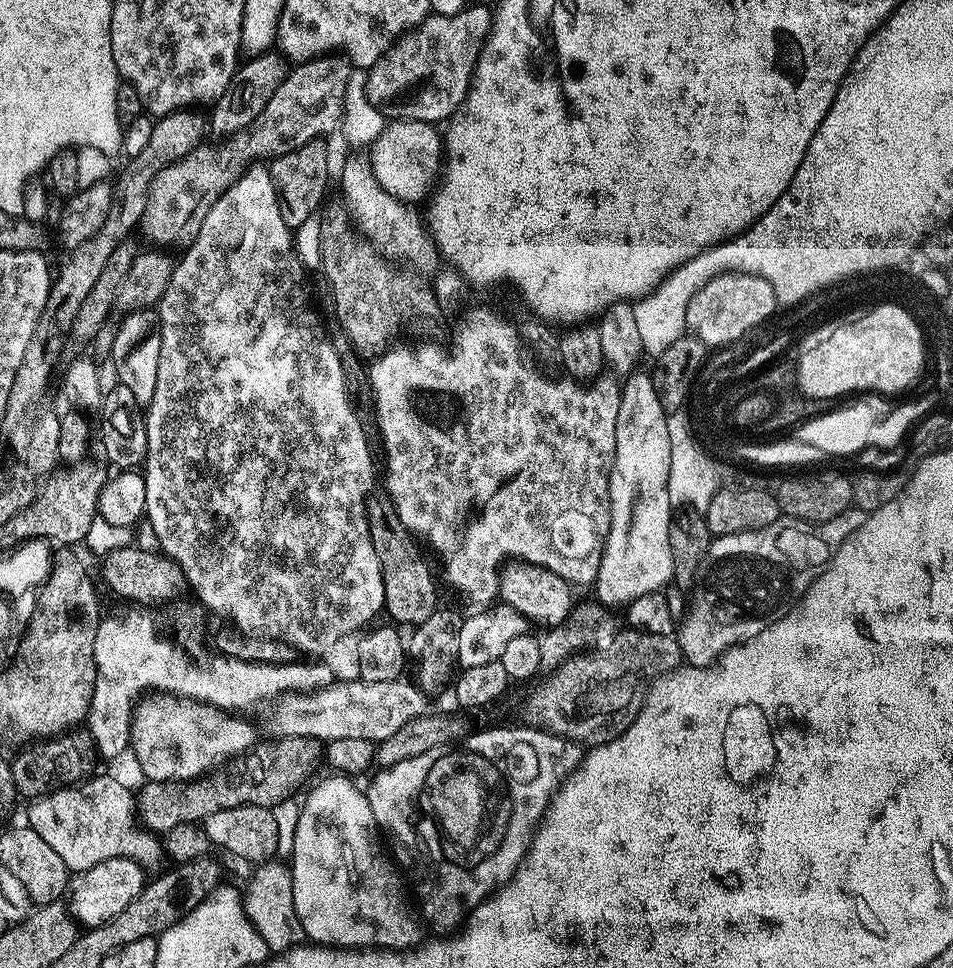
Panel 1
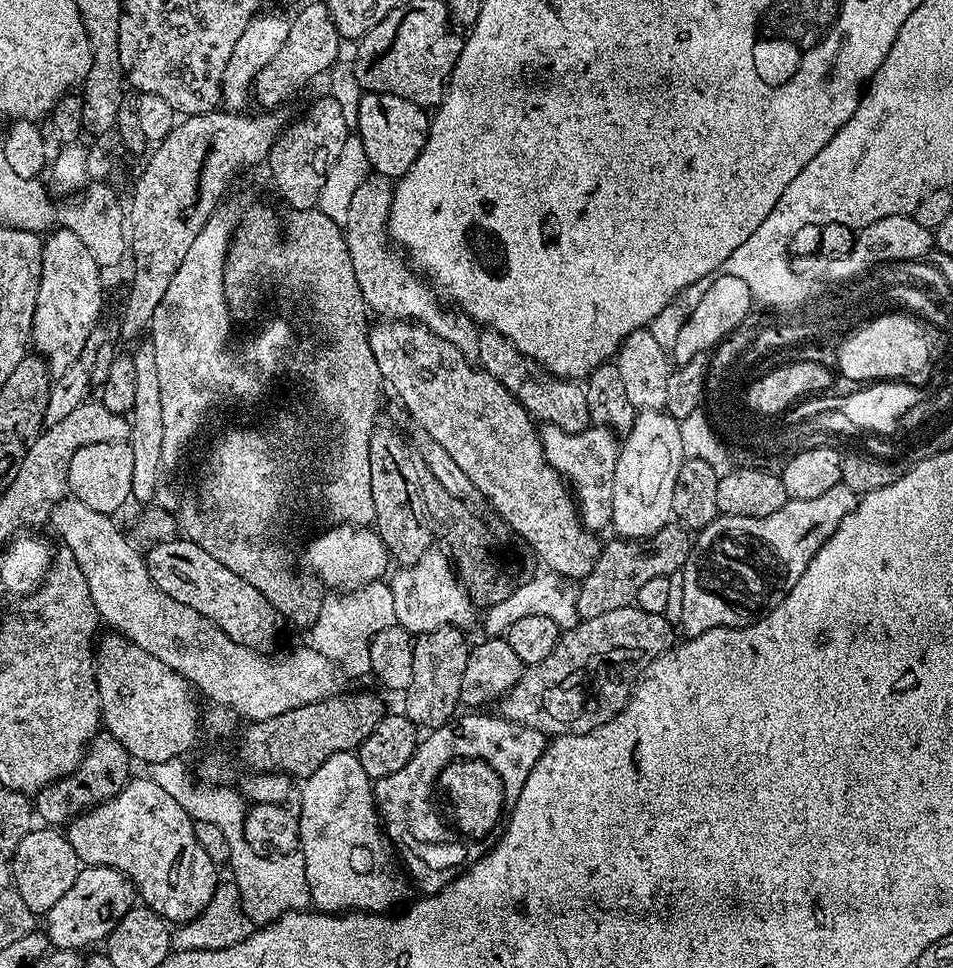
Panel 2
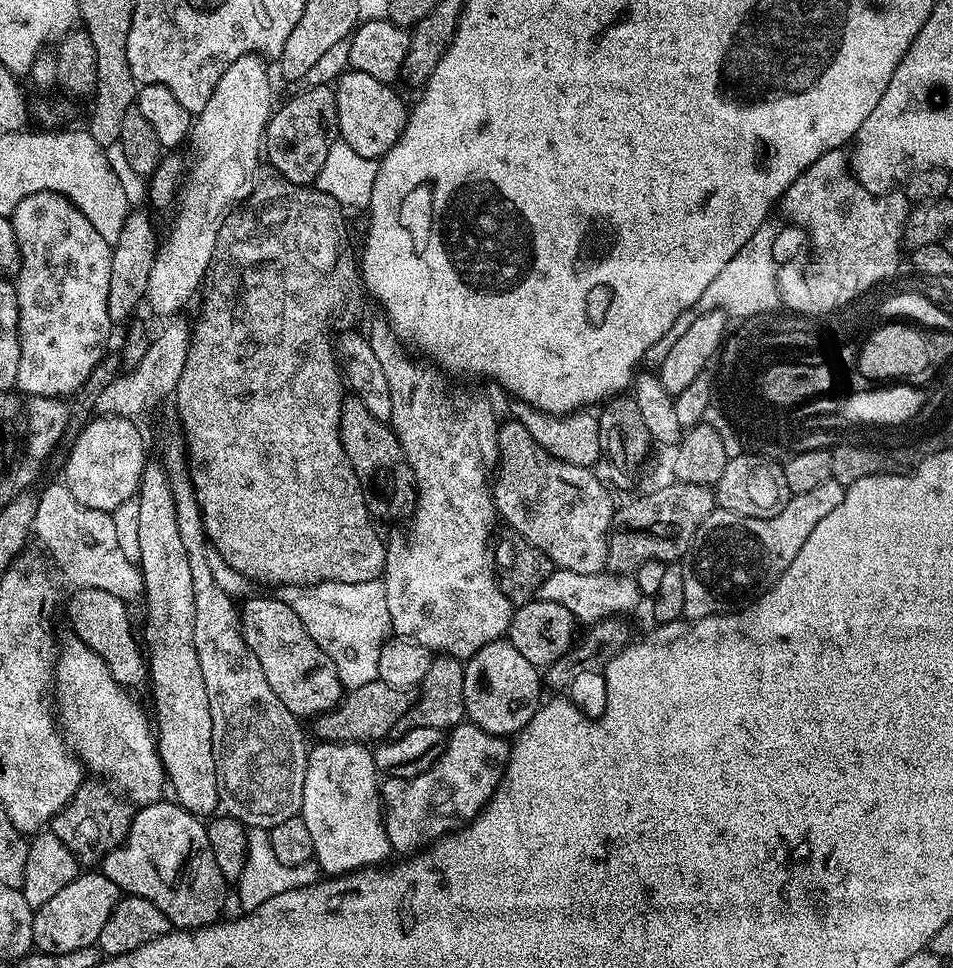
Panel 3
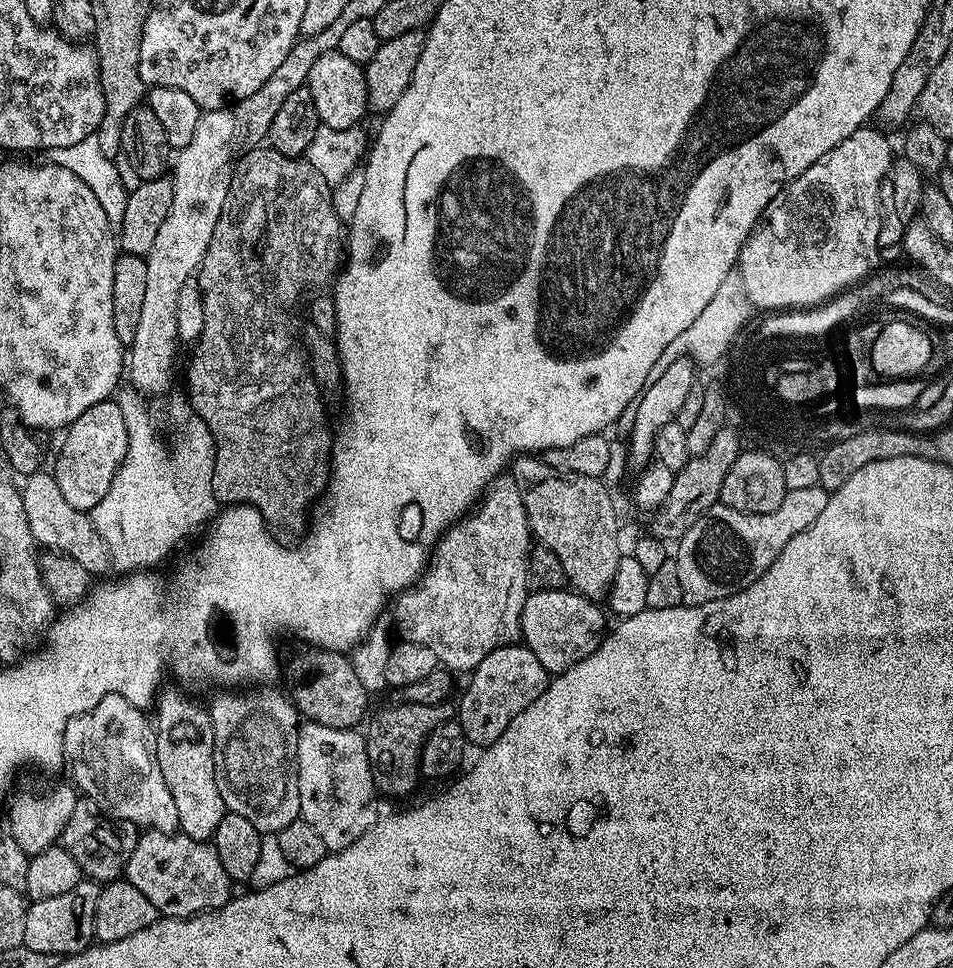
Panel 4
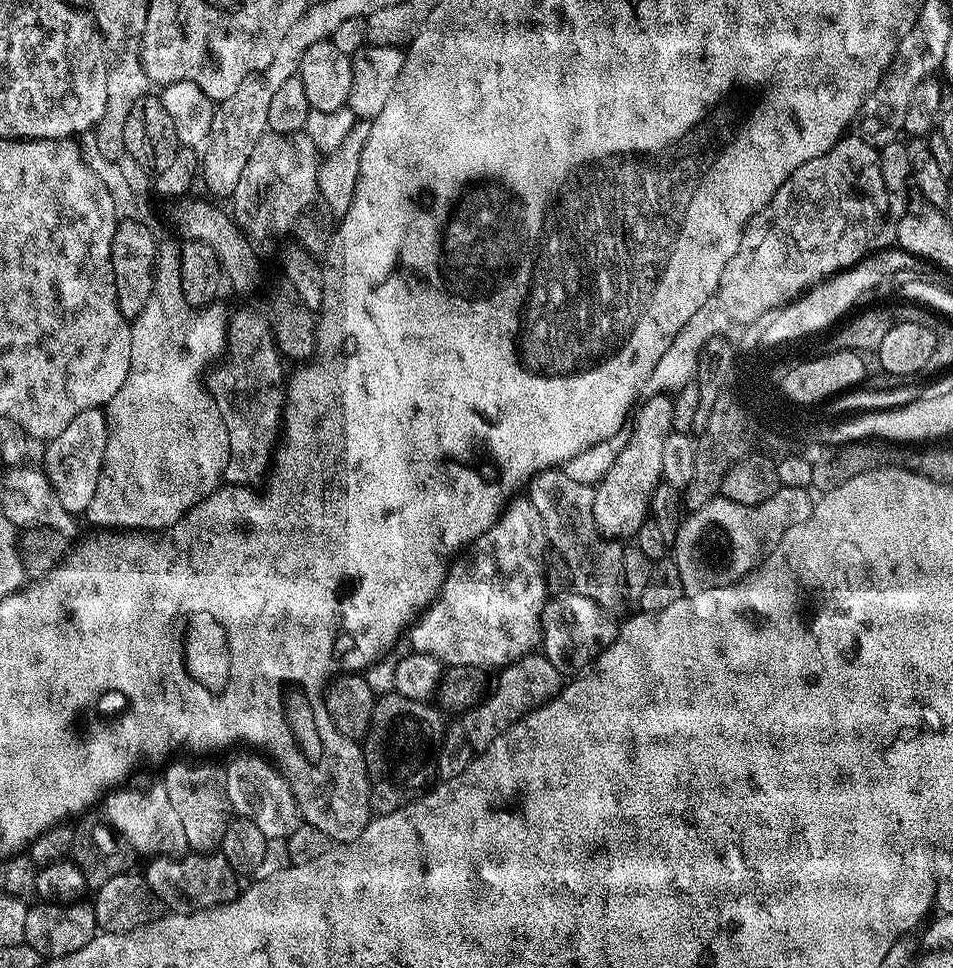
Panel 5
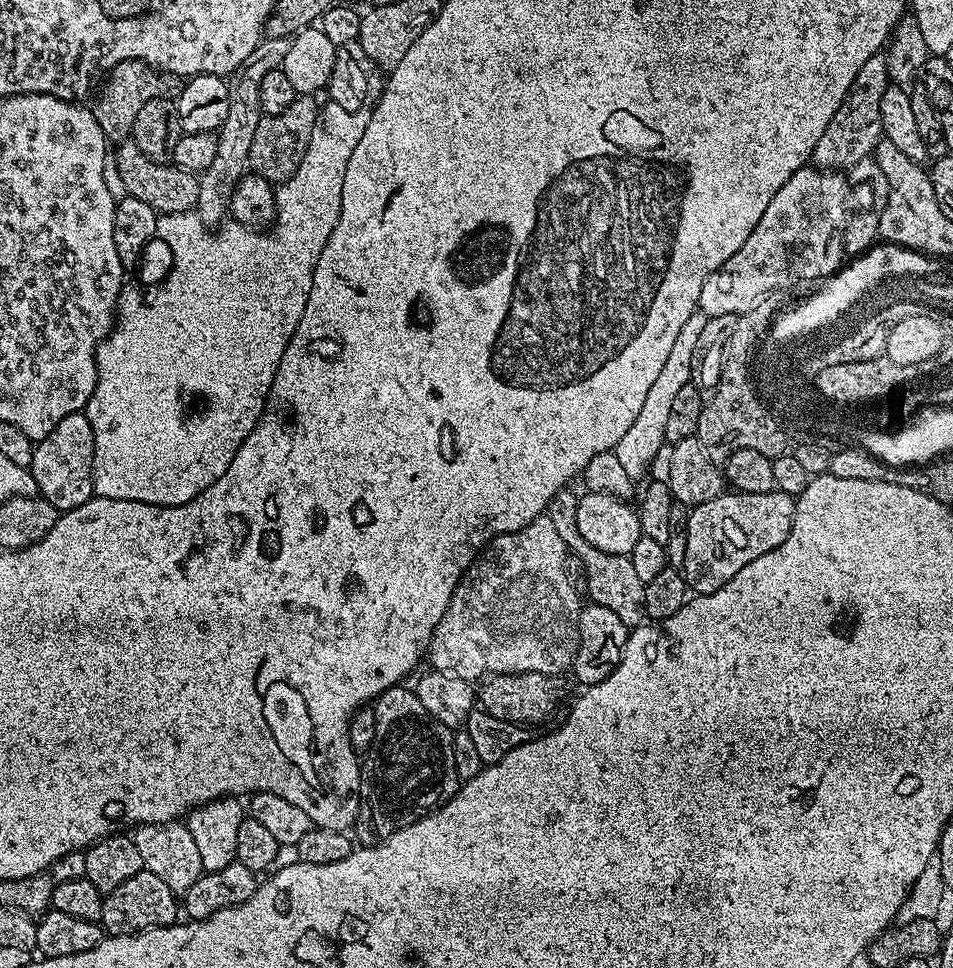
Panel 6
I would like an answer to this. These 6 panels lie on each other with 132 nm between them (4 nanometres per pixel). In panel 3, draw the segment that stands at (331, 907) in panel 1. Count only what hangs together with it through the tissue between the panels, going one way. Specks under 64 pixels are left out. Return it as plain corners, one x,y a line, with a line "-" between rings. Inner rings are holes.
320,742
316,746
308,754
308,769
304,775
299,815
306,822
312,854
319,871
328,876
342,876
360,868
383,865
387,861
384,859
393,855
394,849
384,829
380,784
372,752
363,743

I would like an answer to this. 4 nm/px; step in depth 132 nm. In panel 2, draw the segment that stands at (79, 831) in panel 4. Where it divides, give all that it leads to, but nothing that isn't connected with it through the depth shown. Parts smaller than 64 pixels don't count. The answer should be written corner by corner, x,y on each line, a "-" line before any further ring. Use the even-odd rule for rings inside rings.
107,730
97,732
88,743
80,765
71,774
55,780
54,783
46,785
42,791
35,793
35,815
39,819
41,816
44,819
41,821
48,826
67,825
73,816
79,816
81,812
118,795
130,779
128,764
130,765
130,757
122,742
118,742
118,738
111,736

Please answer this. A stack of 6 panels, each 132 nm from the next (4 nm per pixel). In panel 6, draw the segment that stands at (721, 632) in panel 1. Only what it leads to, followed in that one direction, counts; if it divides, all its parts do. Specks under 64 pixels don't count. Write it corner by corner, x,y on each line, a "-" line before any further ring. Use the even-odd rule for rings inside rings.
726,490
710,502
695,505
689,511
686,532
686,558
682,573
687,587
693,593
705,596
730,582
742,566
750,566
754,558
770,554
790,534
796,502
785,492
750,494

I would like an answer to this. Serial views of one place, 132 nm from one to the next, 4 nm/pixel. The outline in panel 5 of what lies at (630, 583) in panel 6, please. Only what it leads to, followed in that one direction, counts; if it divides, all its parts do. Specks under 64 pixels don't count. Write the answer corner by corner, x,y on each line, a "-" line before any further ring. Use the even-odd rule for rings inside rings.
548,468
532,479
531,488
530,499
542,518
542,526
546,530
546,538
551,551
553,553
556,551
564,559
564,564
568,567
568,576
572,579
571,587
578,594
590,598
590,602
598,602
598,606
602,606
607,612
620,614
624,603
629,603
630,600
626,586
626,569
622,566
625,545
619,539
605,538
597,531
596,524
592,521
593,485
572,481
560,468

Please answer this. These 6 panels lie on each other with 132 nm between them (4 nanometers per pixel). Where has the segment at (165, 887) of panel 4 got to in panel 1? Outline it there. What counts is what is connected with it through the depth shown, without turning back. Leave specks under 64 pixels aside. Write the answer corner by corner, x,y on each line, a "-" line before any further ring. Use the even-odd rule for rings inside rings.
95,776
39,797
28,812
27,827
42,834
42,839
66,862
72,874
90,870
90,866
98,866
98,862
115,856
141,862
162,856
161,841
145,831
138,819
134,792
112,776

